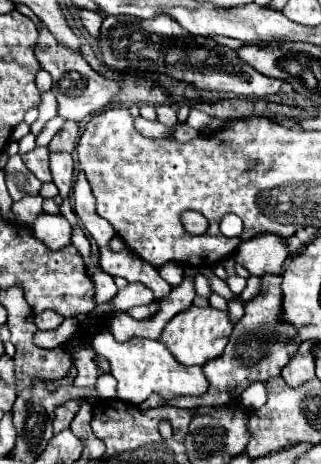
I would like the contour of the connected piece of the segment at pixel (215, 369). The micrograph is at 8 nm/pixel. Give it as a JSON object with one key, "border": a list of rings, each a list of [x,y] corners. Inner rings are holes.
{"border":[[[265,275],[261,277],[261,295],[255,297],[253,301],[245,303],[245,315],[243,319],[233,327],[231,341],[227,343],[227,349],[223,351],[221,357],[215,361],[209,361],[203,365],[205,377],[209,381],[209,391],[201,397],[191,397],[191,399],[173,399],[171,403],[165,403],[157,395],[153,395],[149,401],[139,405],[141,409],[149,407],[159,407],[159,405],[173,405],[173,407],[199,407],[199,405],[229,405],[231,401],[237,401],[241,393],[255,381],[267,381],[269,377],[279,377],[283,365],[291,357],[295,357],[297,347],[301,345],[299,341],[291,341],[291,325],[279,323],[279,305],[283,305],[283,291],[279,289],[281,285],[281,275]]]}

